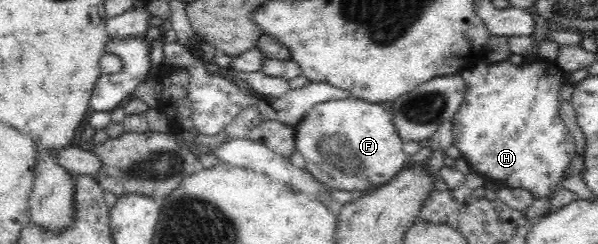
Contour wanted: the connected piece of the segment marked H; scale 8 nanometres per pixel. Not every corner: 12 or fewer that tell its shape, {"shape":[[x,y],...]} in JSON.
{"shape":[[482,58],[451,121],[484,182],[551,197],[576,157],[556,61]]}

